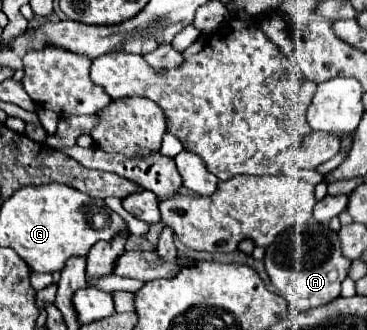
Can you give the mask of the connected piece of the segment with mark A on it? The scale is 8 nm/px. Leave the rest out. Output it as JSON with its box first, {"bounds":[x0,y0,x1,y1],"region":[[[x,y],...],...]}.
{"bounds":[265,220,351,312],"region":[[[311,220],[303,228],[281,232],[273,244],[265,248],[265,272],[275,290],[287,300],[289,308],[305,312],[315,306],[329,304],[341,294],[341,282],[347,278],[351,260],[343,256],[337,232],[327,224]]]}

